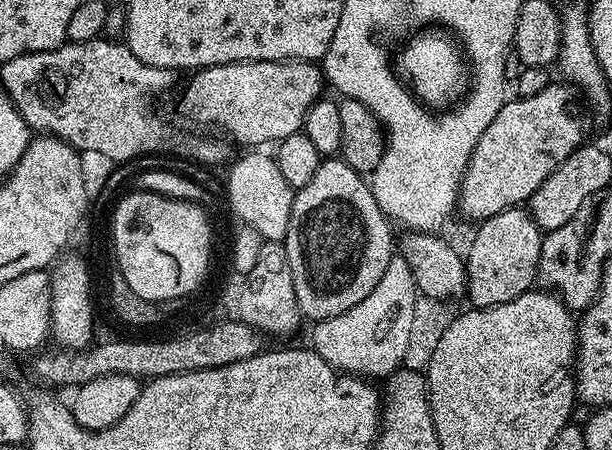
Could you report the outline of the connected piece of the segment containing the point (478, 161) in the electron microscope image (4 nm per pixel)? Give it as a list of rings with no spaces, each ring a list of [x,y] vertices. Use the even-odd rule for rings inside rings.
[[[551,84],[544,92],[536,92],[536,96],[511,97],[496,112],[492,124],[484,128],[484,136],[480,136],[462,175],[457,204],[460,214],[481,220],[529,203],[536,188],[584,145],[586,118],[574,99],[575,87],[561,85]]]

